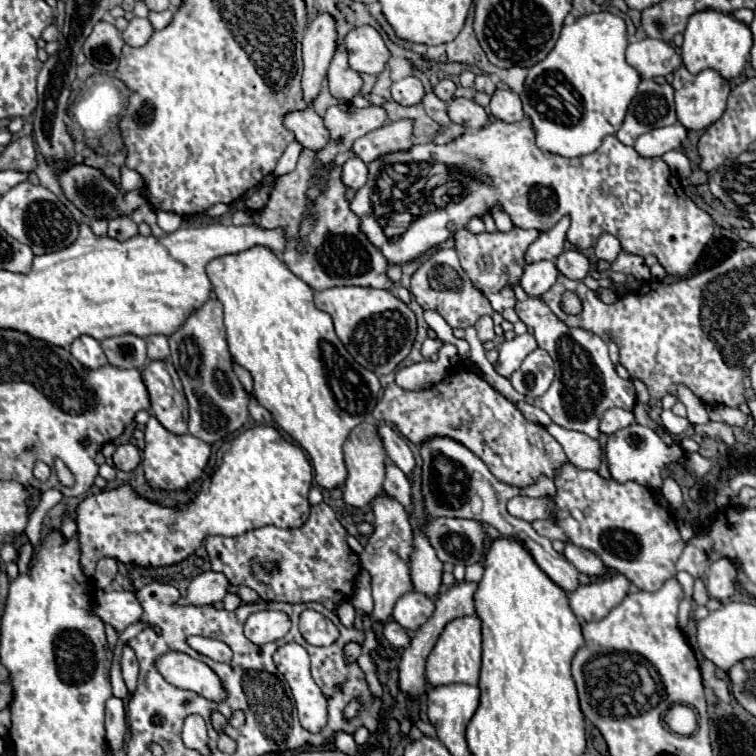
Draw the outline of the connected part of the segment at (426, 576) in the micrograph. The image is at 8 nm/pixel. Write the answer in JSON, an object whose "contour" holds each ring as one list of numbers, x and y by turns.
{"contour":[[414,527,414,553,410,557,410,575,418,593,424,593,428,597,438,595,442,583,442,561,436,557,436,551,418,527]]}

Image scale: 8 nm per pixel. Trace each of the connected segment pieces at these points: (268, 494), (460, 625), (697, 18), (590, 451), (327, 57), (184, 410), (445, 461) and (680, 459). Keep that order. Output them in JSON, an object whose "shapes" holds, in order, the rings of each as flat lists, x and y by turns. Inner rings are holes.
{"shapes":[[[268,425,252,427,220,449,220,463,214,467,210,485,198,491,196,499,184,507,164,507,156,501,140,497,130,485,120,485,116,489,104,489,82,499,76,507,76,527,80,543,80,565,86,577,92,577,96,563,102,557,112,557,120,563,132,563,138,567,168,567,184,561,192,555,208,535,236,537,250,529,264,525,276,527,300,527,308,519,308,491,312,487,312,467,300,447,288,443,276,429]],[[476,615,472,617,460,617,450,621,442,635,438,637,438,643,434,645,432,653,426,661,426,679,430,685,452,685,452,683,468,683,478,685,480,675,480,653,482,653,482,637,480,637,480,619]],[[700,11,688,19,684,31,684,45,682,45,682,61,690,73,700,73,704,69,716,69,724,79,734,79,742,73,748,55,752,49,752,33,748,25,736,21,734,17,720,13,720,11]],[[554,423,546,429,562,445,562,449,572,465,576,465,578,469,592,469,592,471,600,469,602,449,596,439,592,439,584,433,578,433,578,431,568,431]],[[328,13,318,15,306,29,306,35,302,39,302,59,304,59,302,93,308,105,312,105,320,93,334,51,336,51,334,19]],[[150,361,142,369,142,377,148,387,152,413,156,415,156,419,170,433,187,433,189,408,174,366,167,361]],[[434,437,426,441,420,447,420,455,424,459,422,465,422,493,426,501,426,517,436,519,436,517,464,517,464,519,474,519,480,523,490,523,494,525,502,535,506,537,518,537,526,549,532,553,540,569,554,581,558,583,566,593,572,593,580,585,578,581,578,569,560,553,552,549,552,543,538,535,530,523,516,519,508,513,506,503,508,499,516,497,520,493,518,487,510,487,502,481,498,481,488,467,484,465,482,459,478,459,472,451,468,451,464,445,456,443,454,439,448,437]],[[632,423,630,427,620,429,608,437,606,459,608,459,608,467,610,467,614,481,618,481,618,483,634,481,634,483,640,483,648,489,660,489,662,487,662,469,670,463,684,465,686,453,680,447,680,443,666,445,650,427]]]}

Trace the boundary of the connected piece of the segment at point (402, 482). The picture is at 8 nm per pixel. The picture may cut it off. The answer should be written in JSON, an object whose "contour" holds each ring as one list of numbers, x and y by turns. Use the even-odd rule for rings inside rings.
{"contour":[[388,465,386,467,386,481,384,481,384,495,400,501,400,505,412,513,412,495,410,495,410,483,406,475,396,467]]}

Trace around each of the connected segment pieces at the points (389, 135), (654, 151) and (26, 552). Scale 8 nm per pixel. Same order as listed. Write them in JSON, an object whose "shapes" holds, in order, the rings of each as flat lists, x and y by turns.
{"shapes":[[[402,119,386,123,384,127,356,139,352,151,358,159,370,163,392,151,408,151,412,147,410,139,412,139,412,121]],[[680,123,660,127,660,129,652,129,652,131,640,135,636,139,634,149,638,151,640,157,646,157,646,159,662,157,668,151,680,149,680,145,686,139,686,135,688,135,688,131]],[[30,542,24,544,22,551,20,551,20,557,18,557,18,569,20,573,26,573,29,570,29,562,33,554,33,546]]]}

